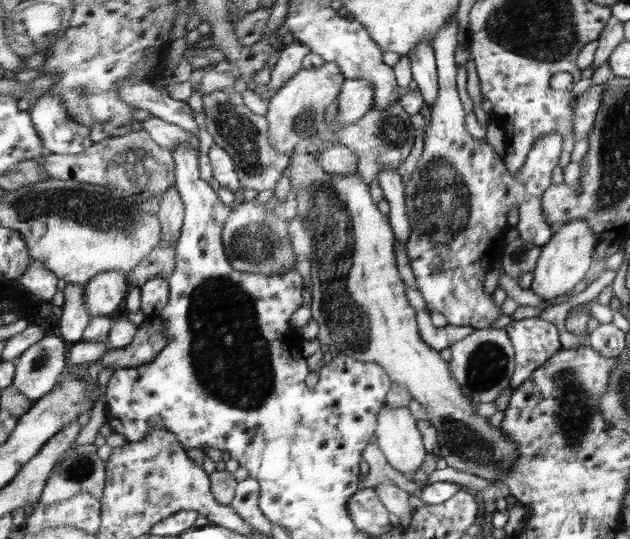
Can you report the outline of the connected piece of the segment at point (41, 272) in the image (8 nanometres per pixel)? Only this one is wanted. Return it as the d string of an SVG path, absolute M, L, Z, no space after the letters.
M32 260L29 269L17 281L43 303L51 302L58 291L58 278L39 261Z

